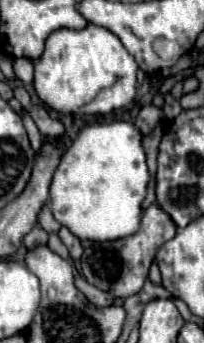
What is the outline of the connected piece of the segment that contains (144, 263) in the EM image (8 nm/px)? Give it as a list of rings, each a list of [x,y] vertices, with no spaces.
[[[153,203],[143,211],[141,227],[131,237],[105,241],[105,243],[91,243],[89,247],[85,247],[83,257],[81,257],[81,273],[91,285],[111,293],[113,297],[123,297],[123,299],[131,297],[139,293],[139,289],[143,287],[149,273],[149,265],[157,249],[165,241],[175,237],[175,233],[177,233],[177,225],[173,223],[173,219],[157,203]]]

